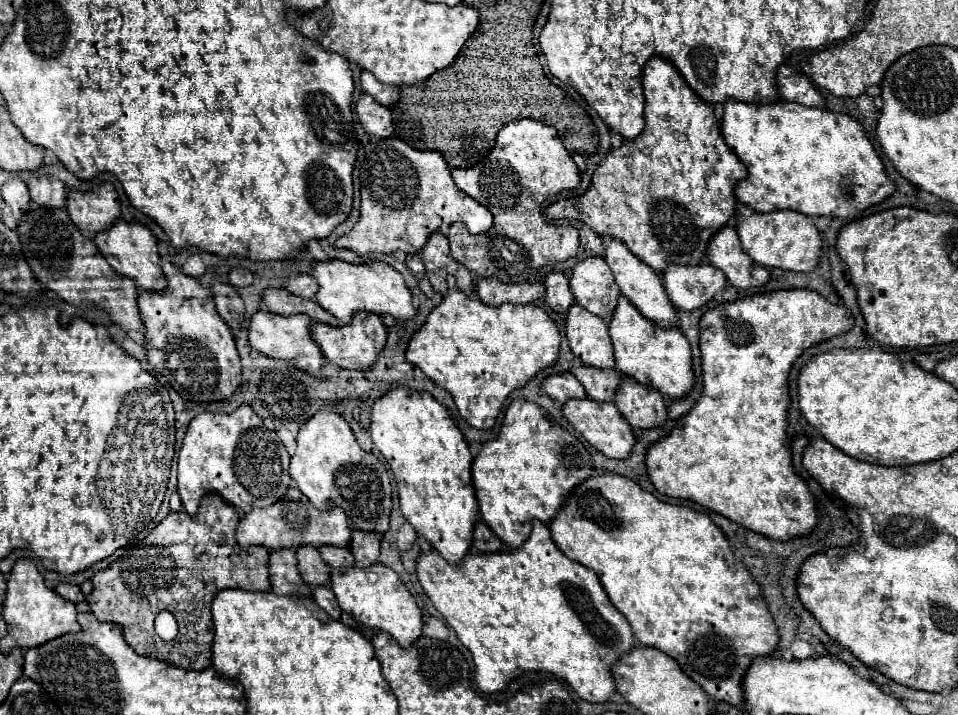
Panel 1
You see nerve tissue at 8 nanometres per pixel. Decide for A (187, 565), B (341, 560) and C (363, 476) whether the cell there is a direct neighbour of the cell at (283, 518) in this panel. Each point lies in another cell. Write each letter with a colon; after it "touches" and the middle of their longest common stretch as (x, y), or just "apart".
A: touches (248, 546)
B: touches (333, 545)
C: touches (325, 509)

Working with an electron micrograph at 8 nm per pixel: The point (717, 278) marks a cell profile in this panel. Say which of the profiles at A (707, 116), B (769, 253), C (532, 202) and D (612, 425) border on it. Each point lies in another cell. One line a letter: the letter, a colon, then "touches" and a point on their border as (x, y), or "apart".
A: touches (681, 264)
B: apart
C: apart
D: apart

